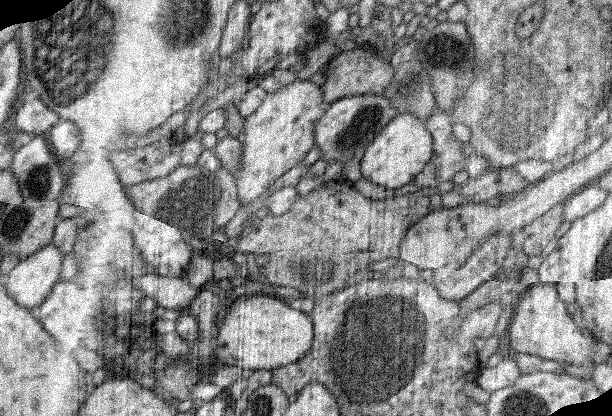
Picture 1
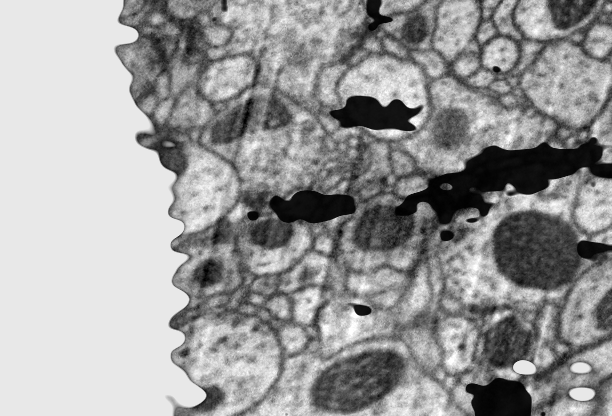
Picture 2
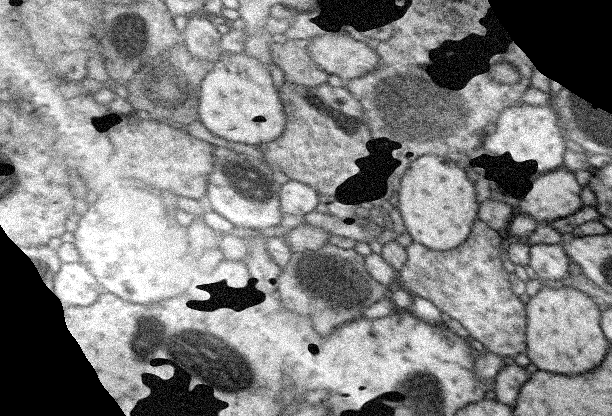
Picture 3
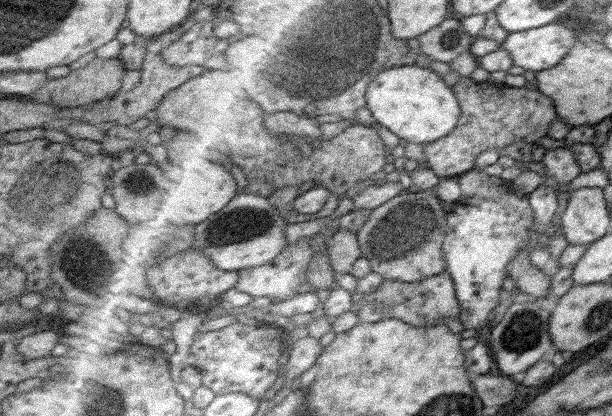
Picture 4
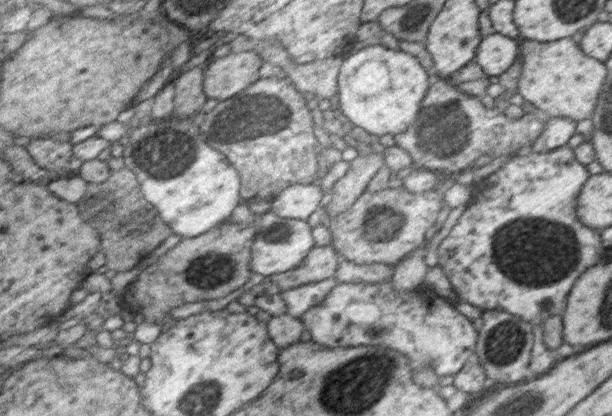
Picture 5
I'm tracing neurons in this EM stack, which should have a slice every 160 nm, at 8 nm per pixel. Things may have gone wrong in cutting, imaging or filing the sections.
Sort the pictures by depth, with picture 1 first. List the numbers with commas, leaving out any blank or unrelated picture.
1, 4, 3, 2, 5

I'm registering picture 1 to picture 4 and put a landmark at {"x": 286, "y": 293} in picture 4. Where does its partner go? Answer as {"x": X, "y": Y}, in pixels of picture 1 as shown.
{"x": 274, "y": 104}

